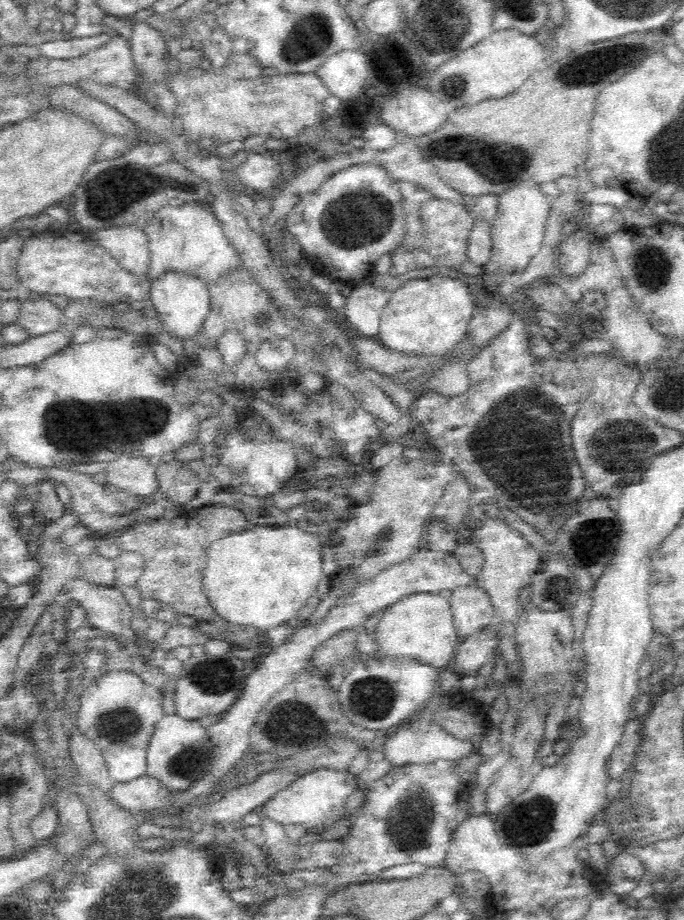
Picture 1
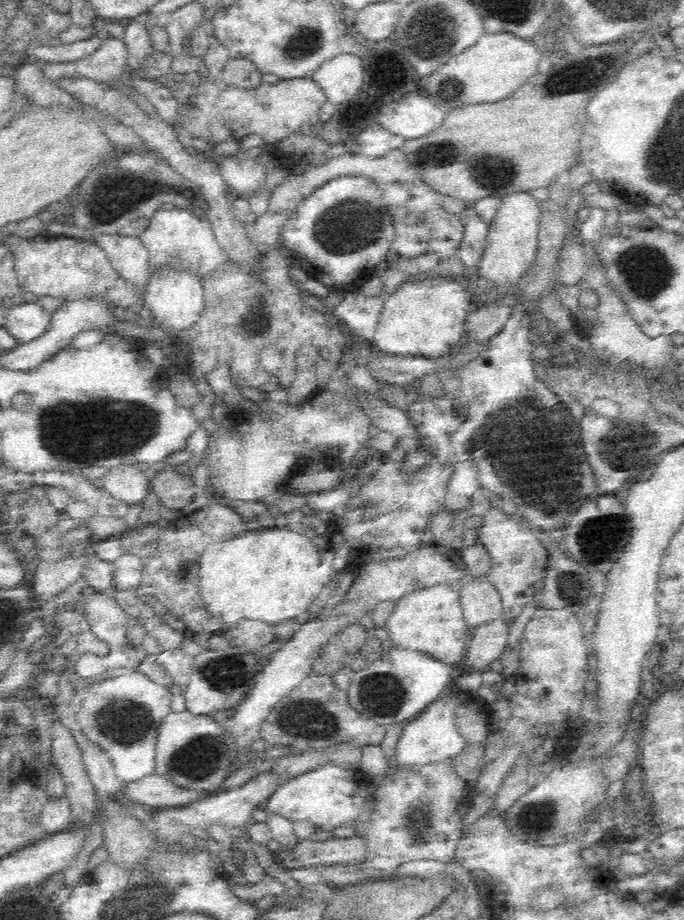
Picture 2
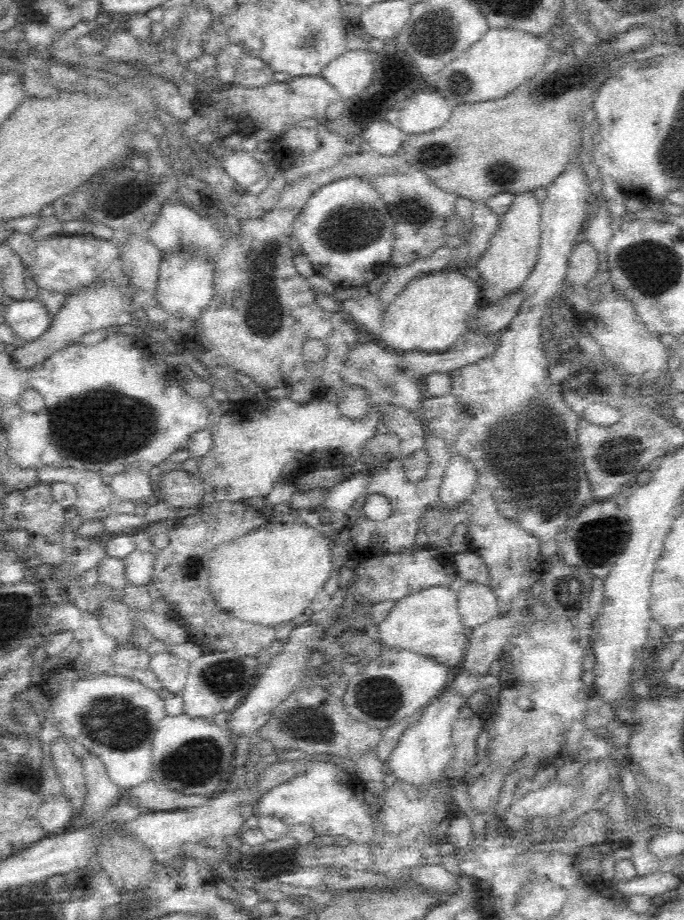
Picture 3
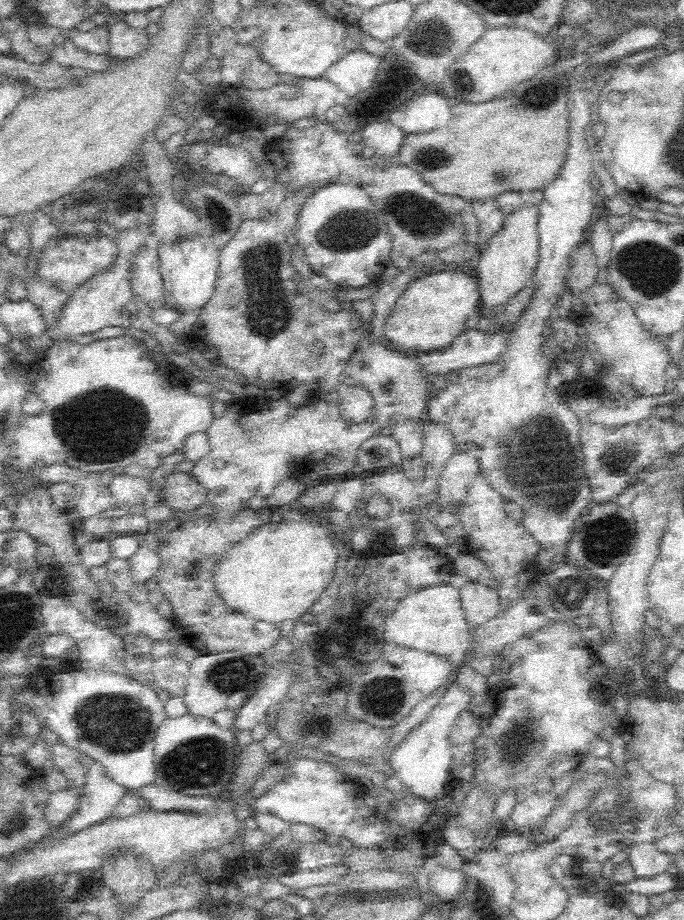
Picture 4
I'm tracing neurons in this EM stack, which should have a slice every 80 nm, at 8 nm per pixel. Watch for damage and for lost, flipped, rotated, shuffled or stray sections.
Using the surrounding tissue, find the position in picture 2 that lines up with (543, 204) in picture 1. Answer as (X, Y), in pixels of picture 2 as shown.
(537, 208)

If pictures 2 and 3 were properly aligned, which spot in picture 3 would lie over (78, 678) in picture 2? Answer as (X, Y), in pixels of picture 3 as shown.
(84, 674)

